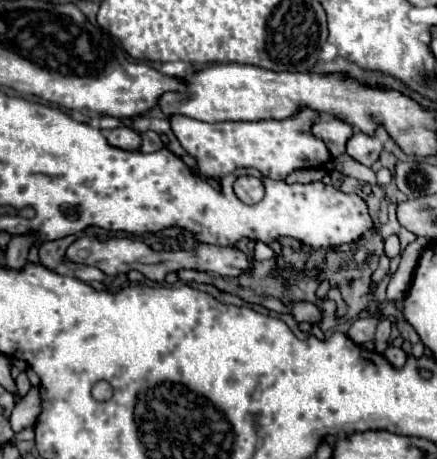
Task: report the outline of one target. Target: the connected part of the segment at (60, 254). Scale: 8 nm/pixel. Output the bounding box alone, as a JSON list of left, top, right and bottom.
[39,235,75,269]

